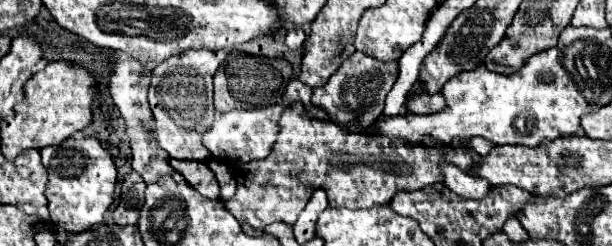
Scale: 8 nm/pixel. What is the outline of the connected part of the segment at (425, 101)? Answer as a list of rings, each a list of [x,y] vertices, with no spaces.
[[[424,92],[424,94],[420,94],[420,98],[412,98],[412,102],[406,100],[404,106],[408,112],[414,112],[414,114],[432,114],[436,110],[442,110],[446,106],[446,102],[444,102],[442,94],[430,96]]]

